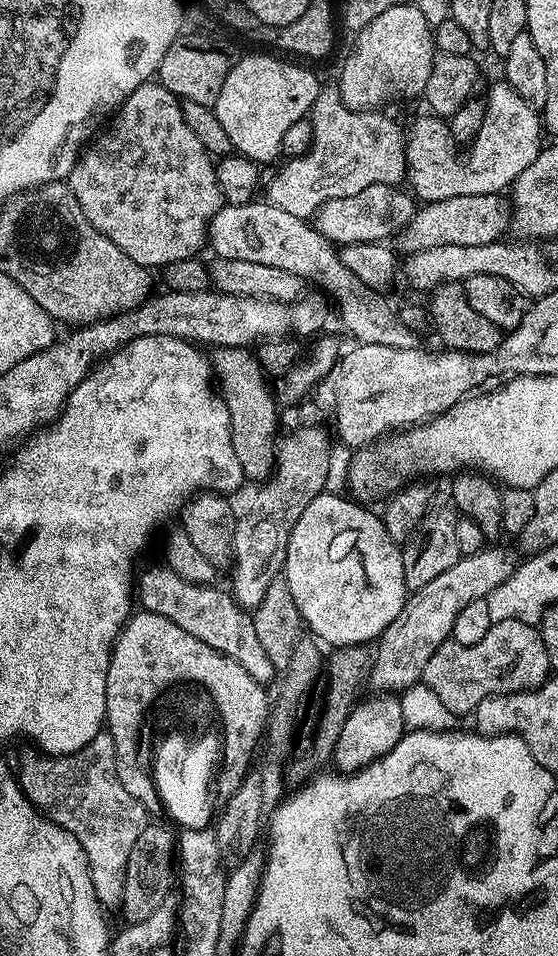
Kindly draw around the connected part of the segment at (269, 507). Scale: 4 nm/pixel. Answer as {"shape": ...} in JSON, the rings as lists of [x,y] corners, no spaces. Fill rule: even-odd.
{"shape":[[[300,428],[279,441],[276,466],[271,476],[259,485],[248,509],[239,513],[233,528],[233,554],[230,572],[233,599],[244,610],[255,610],[266,594],[266,586],[283,569],[284,555],[302,510],[328,488],[328,471],[334,452],[328,449],[328,436],[320,428]]]}

